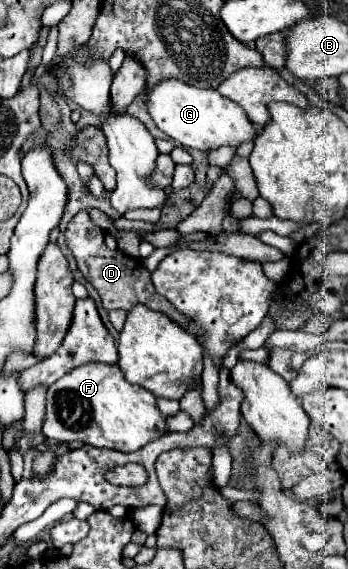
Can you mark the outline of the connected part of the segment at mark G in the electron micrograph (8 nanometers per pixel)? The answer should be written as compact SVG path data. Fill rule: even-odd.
M163 80L149 88L145 104L157 128L185 148L201 152L211 152L219 146L239 148L243 142L249 142L257 136L257 130L247 118L245 110L237 102L223 98L217 90L211 88L203 90L183 84L181 80Z

